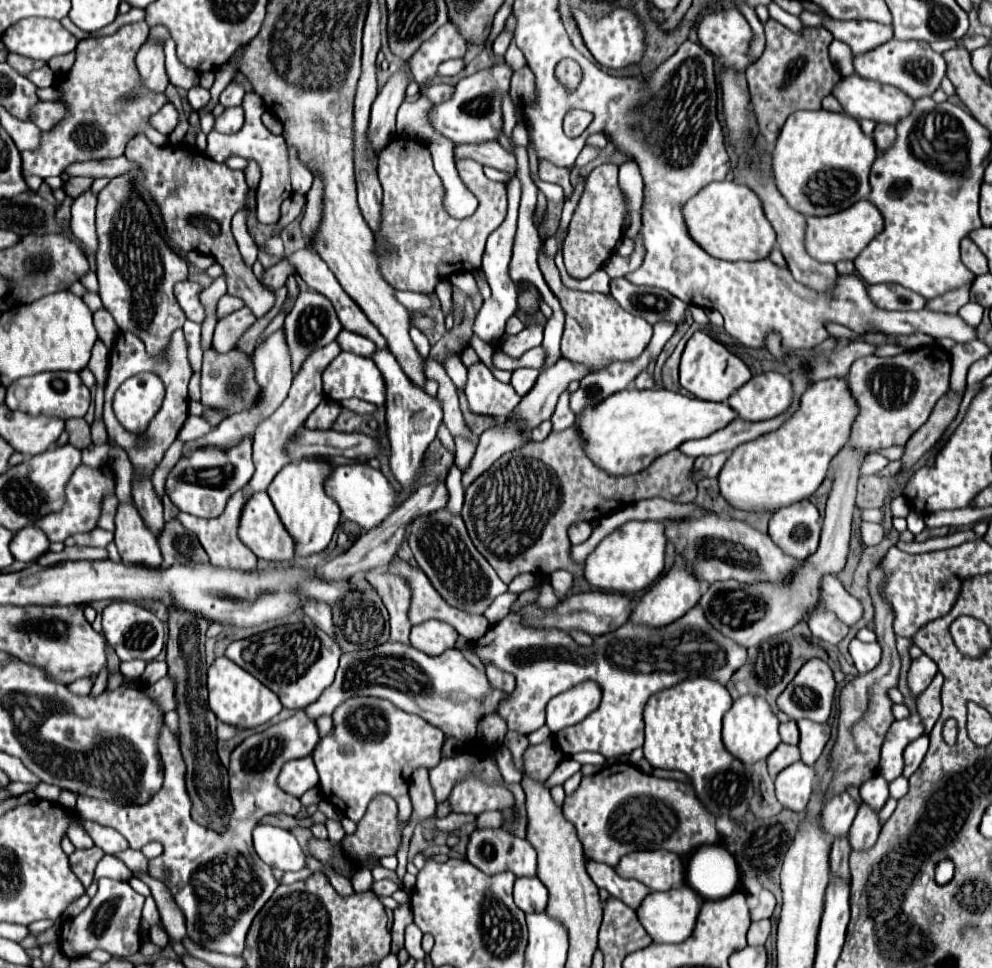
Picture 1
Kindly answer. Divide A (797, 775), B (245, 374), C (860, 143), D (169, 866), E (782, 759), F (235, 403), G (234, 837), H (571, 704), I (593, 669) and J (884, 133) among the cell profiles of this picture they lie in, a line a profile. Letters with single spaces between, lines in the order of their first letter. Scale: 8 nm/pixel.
A
B F
C
D G
E
H
I
J

